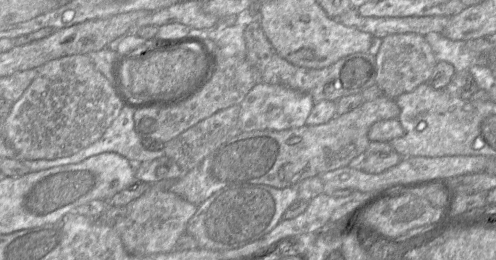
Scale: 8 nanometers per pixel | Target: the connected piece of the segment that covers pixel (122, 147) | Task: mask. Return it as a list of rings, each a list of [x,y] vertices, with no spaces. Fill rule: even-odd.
[[[123,106],[119,115],[106,129],[100,139],[73,155],[56,159],[22,161],[30,172],[35,172],[52,167],[79,163],[104,152],[117,153],[132,163],[151,161],[164,156],[164,148],[153,151],[146,149],[142,145],[142,138],[138,135],[134,127],[134,112],[135,110]]]

